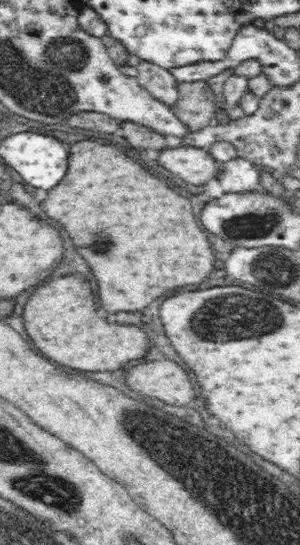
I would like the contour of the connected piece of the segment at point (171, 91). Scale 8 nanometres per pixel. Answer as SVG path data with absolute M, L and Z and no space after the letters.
M141 60L135 67L139 86L163 103L171 107L176 105L180 99L180 83L168 69L148 60Z

